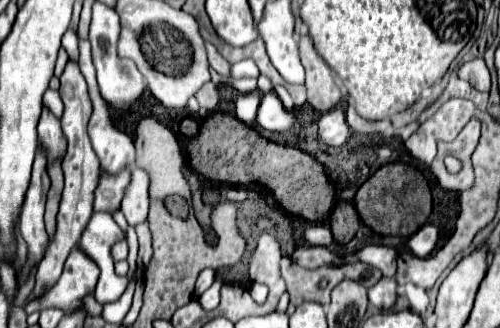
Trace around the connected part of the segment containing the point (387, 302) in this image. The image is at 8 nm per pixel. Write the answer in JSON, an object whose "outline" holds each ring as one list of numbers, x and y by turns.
{"outline":[[383,277,377,285,369,289,369,301,383,311,389,311,397,301,397,281,391,277]]}

